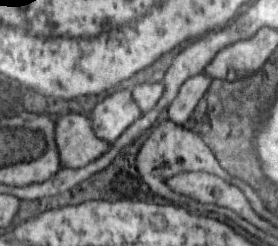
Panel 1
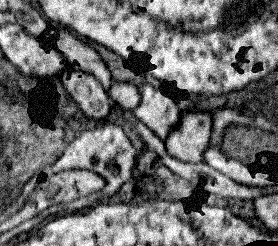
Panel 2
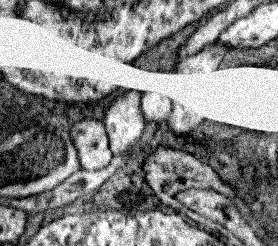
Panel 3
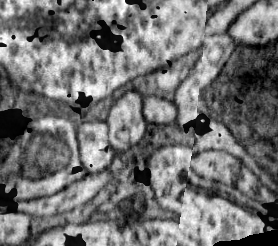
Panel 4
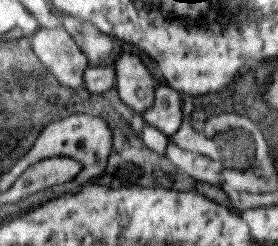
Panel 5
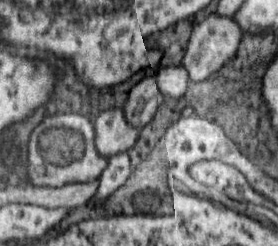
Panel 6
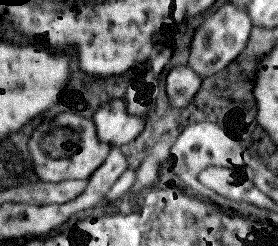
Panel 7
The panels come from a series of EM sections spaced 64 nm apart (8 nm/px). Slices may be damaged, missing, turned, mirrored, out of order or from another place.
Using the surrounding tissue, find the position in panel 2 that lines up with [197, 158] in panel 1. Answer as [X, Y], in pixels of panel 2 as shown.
[80, 158]

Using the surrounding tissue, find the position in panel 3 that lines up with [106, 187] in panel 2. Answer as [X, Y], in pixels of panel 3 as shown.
[169, 201]

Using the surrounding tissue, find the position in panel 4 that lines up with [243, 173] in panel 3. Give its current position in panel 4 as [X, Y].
[251, 132]

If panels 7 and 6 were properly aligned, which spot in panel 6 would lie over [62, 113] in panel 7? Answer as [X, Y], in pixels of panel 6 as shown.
[68, 115]

